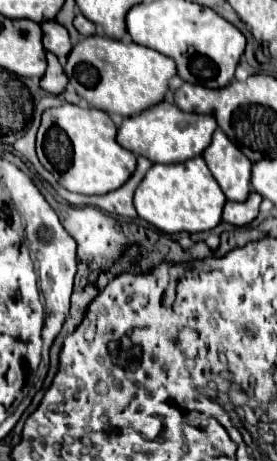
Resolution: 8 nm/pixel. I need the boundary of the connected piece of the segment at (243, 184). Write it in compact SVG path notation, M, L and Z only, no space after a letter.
M217 129L203 159L229 201L245 201L251 191L251 161Z

